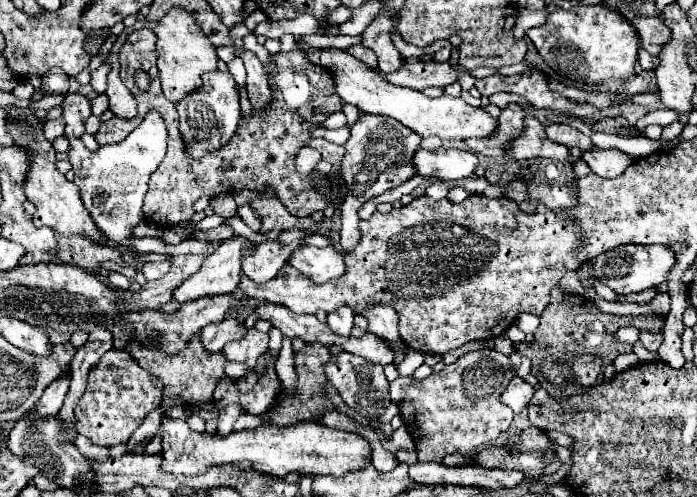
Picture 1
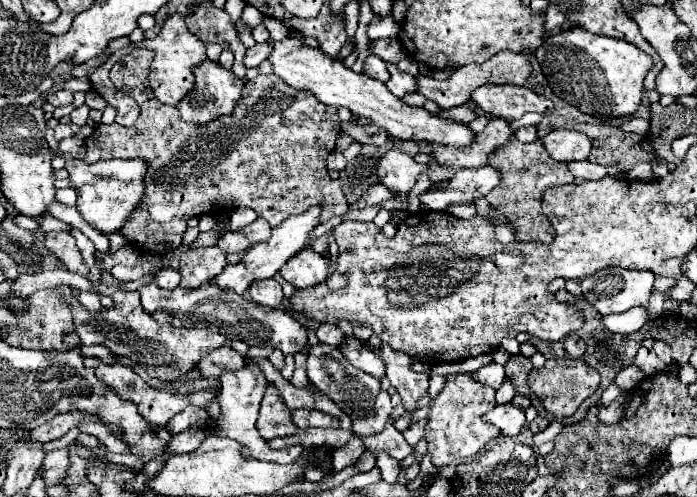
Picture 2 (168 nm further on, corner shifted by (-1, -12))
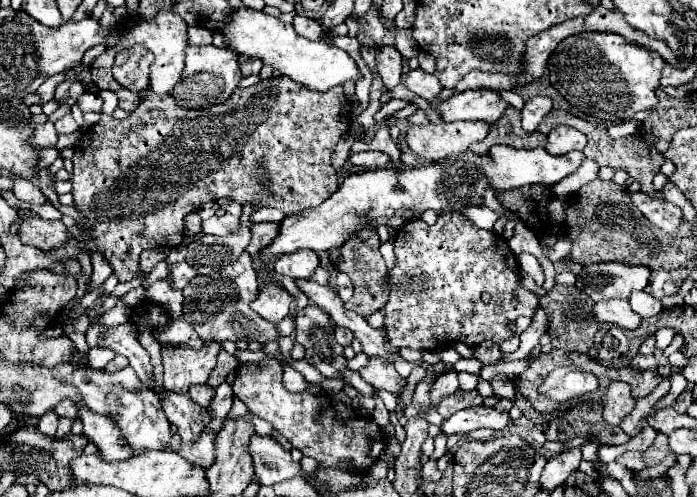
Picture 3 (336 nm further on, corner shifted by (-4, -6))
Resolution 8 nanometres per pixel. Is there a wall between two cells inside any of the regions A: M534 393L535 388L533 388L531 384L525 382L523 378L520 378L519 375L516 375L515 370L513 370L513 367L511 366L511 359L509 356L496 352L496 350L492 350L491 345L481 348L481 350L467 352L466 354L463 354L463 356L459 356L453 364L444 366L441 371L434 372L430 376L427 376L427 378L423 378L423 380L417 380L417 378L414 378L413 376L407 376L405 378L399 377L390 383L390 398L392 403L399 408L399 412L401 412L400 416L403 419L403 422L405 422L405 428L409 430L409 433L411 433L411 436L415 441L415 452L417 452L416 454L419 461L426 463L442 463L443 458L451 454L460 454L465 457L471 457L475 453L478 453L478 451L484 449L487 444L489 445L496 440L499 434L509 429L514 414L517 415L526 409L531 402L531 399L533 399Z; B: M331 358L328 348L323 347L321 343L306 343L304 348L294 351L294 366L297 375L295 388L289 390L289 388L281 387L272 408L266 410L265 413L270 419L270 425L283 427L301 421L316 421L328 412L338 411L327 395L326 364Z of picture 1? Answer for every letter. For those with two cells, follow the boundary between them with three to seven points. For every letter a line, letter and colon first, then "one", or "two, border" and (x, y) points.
A: two, border (516, 375), (510, 380), (501, 395), (501, 400), (514, 413)
B: one

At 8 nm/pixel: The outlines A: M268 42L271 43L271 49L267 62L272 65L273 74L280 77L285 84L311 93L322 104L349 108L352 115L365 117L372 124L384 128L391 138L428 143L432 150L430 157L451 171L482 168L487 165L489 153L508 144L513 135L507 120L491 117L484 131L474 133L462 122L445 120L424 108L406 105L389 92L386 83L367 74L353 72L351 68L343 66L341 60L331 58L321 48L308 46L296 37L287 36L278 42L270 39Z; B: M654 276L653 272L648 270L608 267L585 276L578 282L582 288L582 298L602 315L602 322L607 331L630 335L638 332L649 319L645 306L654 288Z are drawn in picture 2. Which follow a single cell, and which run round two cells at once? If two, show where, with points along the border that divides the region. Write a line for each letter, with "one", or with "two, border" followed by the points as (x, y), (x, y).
A: two, border (475, 133), (472, 140), (463, 146), (431, 141), (428, 143)
B: two, border (644, 307), (634, 306), (620, 313), (602, 315)

